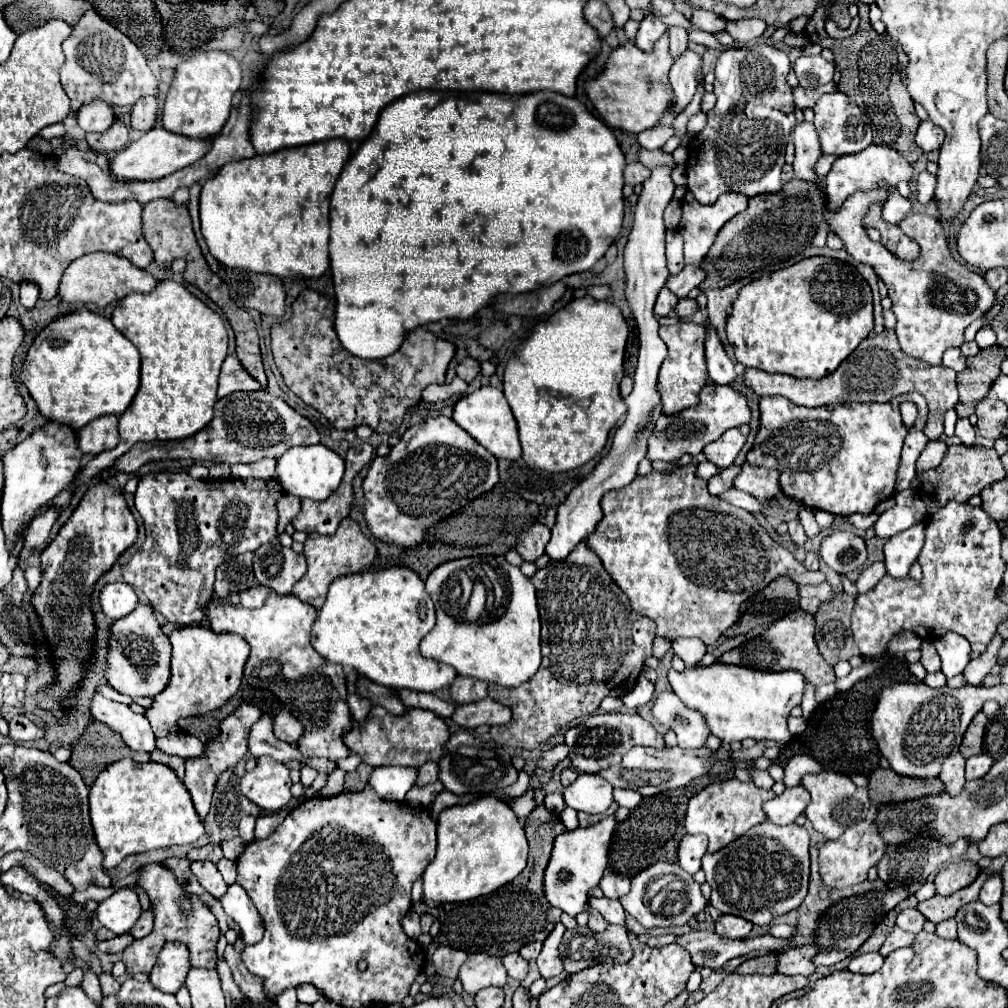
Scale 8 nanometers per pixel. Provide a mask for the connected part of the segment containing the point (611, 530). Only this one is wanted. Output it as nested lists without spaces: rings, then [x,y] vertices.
[[[684,464],[684,466],[678,466],[678,468],[670,470],[670,472],[656,472],[656,470],[652,470],[646,476],[636,476],[632,480],[632,484],[628,484],[624,488],[618,488],[618,490],[612,490],[612,492],[606,492],[604,500],[602,500],[602,510],[604,510],[604,518],[596,526],[596,532],[592,532],[592,536],[588,536],[588,540],[586,540],[588,546],[600,556],[604,568],[610,572],[614,582],[628,594],[628,598],[632,602],[632,608],[638,614],[652,618],[658,624],[656,634],[662,636],[662,638],[668,638],[668,640],[676,640],[676,638],[682,638],[682,636],[696,636],[704,644],[712,646],[732,624],[736,624],[738,614],[740,614],[740,604],[744,600],[748,600],[750,596],[754,596],[756,592],[760,592],[764,586],[768,586],[774,578],[778,578],[782,574],[790,576],[800,586],[826,582],[826,574],[824,572],[820,572],[820,570],[812,572],[812,570],[804,568],[804,564],[800,564],[782,544],[774,542],[770,538],[770,534],[766,532],[766,528],[756,520],[756,516],[752,516],[750,512],[746,512],[742,508],[736,508],[736,506],[728,504],[726,500],[720,500],[718,496],[712,496],[708,492],[708,482],[696,476],[696,464]]]

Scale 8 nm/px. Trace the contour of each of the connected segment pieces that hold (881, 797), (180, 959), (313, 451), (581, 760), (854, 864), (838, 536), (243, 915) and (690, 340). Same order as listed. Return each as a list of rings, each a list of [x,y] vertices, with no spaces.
[[[878,768],[870,776],[868,792],[872,804],[882,802],[900,802],[900,800],[914,800],[920,796],[940,794],[944,790],[942,780],[936,776],[932,780],[916,780],[910,776],[896,776],[890,768]]]
[[[170,942],[164,944],[164,950],[160,950],[156,966],[150,972],[150,982],[162,992],[176,994],[184,984],[188,970],[190,970],[188,946],[180,942]]]
[[[314,444],[314,446],[294,446],[294,448],[290,448],[278,460],[274,480],[280,482],[280,486],[288,494],[322,502],[340,486],[342,476],[344,476],[344,460],[336,452],[332,452],[330,448],[326,448],[322,444]]]
[[[610,712],[610,714],[590,716],[590,718],[582,720],[580,724],[572,726],[566,732],[566,744],[570,748],[568,758],[574,768],[578,768],[580,772],[600,772],[600,770],[606,770],[612,766],[620,766],[622,756],[638,744],[664,748],[664,738],[662,738],[662,734],[656,732],[656,728],[650,722],[646,722],[638,714]]]
[[[858,822],[848,828],[838,840],[828,840],[820,848],[820,878],[828,888],[846,888],[856,886],[866,880],[868,870],[882,858],[886,844],[878,834],[878,828],[872,822]]]
[[[834,530],[822,540],[820,558],[838,574],[850,574],[866,562],[868,550],[864,538],[852,530]]]
[[[232,884],[220,902],[222,902],[226,914],[230,918],[234,918],[234,922],[240,926],[242,940],[246,944],[256,944],[264,934],[262,916],[258,914],[256,906],[252,904],[252,900],[244,892],[244,888],[240,884]]]
[[[678,322],[678,324],[672,324],[672,326],[660,326],[660,338],[668,346],[668,356],[664,358],[664,362],[660,366],[658,392],[660,392],[660,398],[662,398],[662,414],[668,416],[668,414],[682,412],[684,408],[696,406],[698,404],[698,394],[708,380],[706,358],[704,358],[704,328],[700,324],[694,324],[694,322]]]

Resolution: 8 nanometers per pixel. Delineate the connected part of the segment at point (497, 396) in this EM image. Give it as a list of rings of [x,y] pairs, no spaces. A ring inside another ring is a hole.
[[[482,386],[480,390],[462,396],[452,410],[452,420],[464,428],[472,438],[476,438],[486,450],[490,450],[496,458],[504,460],[516,460],[522,456],[520,442],[518,442],[518,426],[514,420],[514,414],[502,394],[502,390],[494,386]]]

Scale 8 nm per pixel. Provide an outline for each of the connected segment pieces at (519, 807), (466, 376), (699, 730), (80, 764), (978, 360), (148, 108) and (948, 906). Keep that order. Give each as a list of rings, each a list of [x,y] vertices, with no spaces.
[[[530,784],[530,788],[528,788],[528,792],[526,794],[522,794],[520,798],[516,798],[514,802],[512,802],[512,810],[516,812],[516,816],[522,820],[522,818],[526,818],[534,808],[536,808],[536,804],[534,804],[534,798],[532,798],[532,792],[534,792],[536,788],[534,788],[534,784]]]
[[[466,356],[456,366],[456,374],[466,382],[472,382],[478,376],[478,372],[480,372],[480,362],[476,358],[472,358],[472,356]]]
[[[670,690],[660,692],[652,706],[652,716],[658,722],[668,722],[668,728],[676,732],[678,746],[700,748],[710,736],[708,726],[704,726],[704,716],[700,712],[684,706],[682,700]]]
[[[94,720],[88,726],[88,732],[72,746],[70,766],[80,770],[82,774],[90,772],[90,776],[82,776],[86,786],[92,786],[96,780],[92,772],[100,772],[108,764],[118,760],[118,742],[122,744],[120,734]]]
[[[998,344],[968,358],[966,370],[958,374],[960,402],[956,404],[956,412],[960,418],[974,414],[976,404],[990,392],[990,384],[996,380],[996,376],[1000,376],[1000,364],[1004,358],[1004,348]]]
[[[144,96],[140,98],[134,106],[132,106],[132,112],[130,112],[130,126],[134,130],[150,130],[154,128],[156,124],[156,118],[158,118],[158,100],[154,96]]]
[[[980,874],[980,876],[978,876],[970,886],[966,886],[964,890],[958,890],[958,892],[954,892],[954,894],[950,894],[950,896],[932,896],[930,900],[920,902],[920,904],[918,904],[918,910],[926,916],[926,920],[930,920],[930,922],[934,922],[934,924],[938,924],[938,922],[942,922],[942,920],[946,920],[946,918],[952,918],[952,916],[956,916],[956,912],[958,912],[964,904],[978,900],[978,892],[980,892],[980,888],[982,888],[982,884],[984,884],[986,878],[988,878],[986,874]]]

